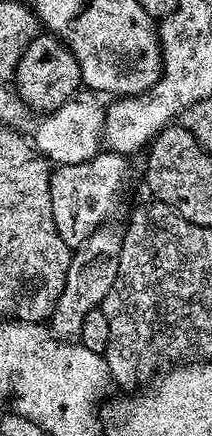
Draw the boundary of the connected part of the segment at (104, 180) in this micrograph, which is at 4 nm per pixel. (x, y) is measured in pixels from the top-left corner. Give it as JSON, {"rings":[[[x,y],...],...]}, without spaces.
{"rings":[[[99,152],[91,160],[83,164],[67,164],[57,166],[50,173],[49,188],[51,190],[51,216],[55,216],[55,228],[59,228],[59,236],[71,248],[81,245],[91,235],[97,231],[97,227],[102,225],[113,214],[113,209],[117,206],[117,197],[121,194],[121,185],[125,182],[125,162],[126,155],[114,154],[112,152]]]}

